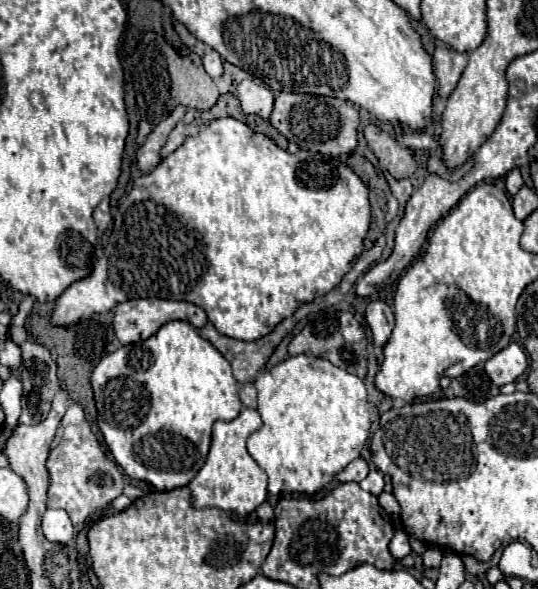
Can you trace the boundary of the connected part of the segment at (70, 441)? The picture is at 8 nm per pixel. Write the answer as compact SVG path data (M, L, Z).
M71 403L63 421L63 437L55 449L51 449L47 459L49 471L49 507L65 509L73 521L73 525L87 523L95 513L101 513L123 493L123 475L117 463L105 455L97 437L93 435L89 423L85 421L83 407L79 403Z

